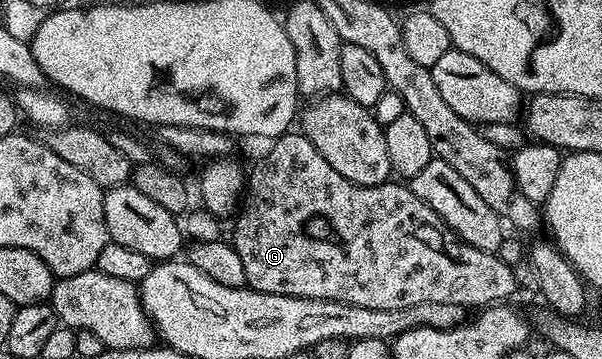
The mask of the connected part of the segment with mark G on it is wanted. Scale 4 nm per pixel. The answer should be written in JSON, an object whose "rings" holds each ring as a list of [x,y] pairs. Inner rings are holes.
{"rings":[[[286,132],[272,143],[273,146],[261,158],[261,163],[247,174],[247,189],[243,195],[243,205],[236,215],[237,227],[233,230],[231,244],[235,252],[239,252],[239,260],[243,260],[243,272],[247,286],[259,293],[275,293],[279,296],[311,297],[323,301],[339,301],[343,304],[359,305],[369,309],[403,309],[412,305],[428,303],[455,304],[466,310],[484,308],[488,305],[502,303],[509,300],[519,287],[515,280],[513,267],[499,260],[494,251],[481,250],[471,247],[464,242],[457,233],[445,223],[408,185],[397,180],[388,180],[380,186],[357,186],[351,180],[344,179],[319,154],[319,149],[311,140],[307,140],[300,132]]]}

